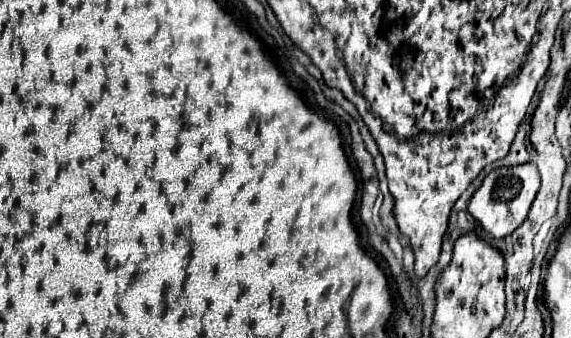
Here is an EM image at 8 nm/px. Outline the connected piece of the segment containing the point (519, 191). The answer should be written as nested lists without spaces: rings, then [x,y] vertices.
[[[524,163],[516,167],[498,167],[484,177],[482,185],[478,187],[478,191],[472,195],[468,203],[468,211],[474,215],[474,219],[480,221],[486,233],[500,239],[510,235],[516,227],[524,223],[538,189],[540,189],[538,167],[534,167],[532,163]]]

